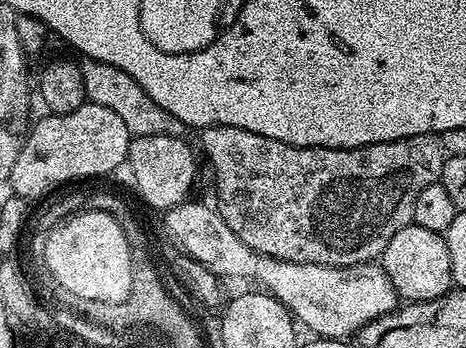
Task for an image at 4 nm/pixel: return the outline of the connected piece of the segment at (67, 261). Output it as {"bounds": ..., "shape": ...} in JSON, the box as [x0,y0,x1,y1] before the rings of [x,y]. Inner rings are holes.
{"bounds":[41,209,133,301],"shape":[[[84,209],[74,213],[72,217],[55,226],[54,231],[41,242],[41,259],[49,263],[49,271],[54,271],[55,278],[63,281],[67,289],[75,289],[75,293],[83,297],[99,297],[99,301],[119,301],[127,293],[127,281],[131,281],[131,269],[127,265],[133,256],[133,247],[127,241],[126,228],[115,218],[114,212],[106,209]]]}

